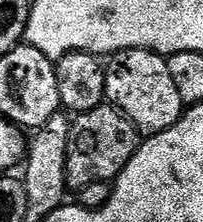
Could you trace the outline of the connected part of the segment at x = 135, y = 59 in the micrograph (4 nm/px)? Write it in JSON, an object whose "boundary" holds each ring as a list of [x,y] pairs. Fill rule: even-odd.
{"boundary":[[[120,49],[106,62],[105,72],[107,75],[106,100],[135,124],[136,131],[144,138],[156,137],[158,133],[163,133],[182,119],[185,106],[173,83],[173,78],[169,75],[167,57],[164,54],[154,53],[152,49]]]}

